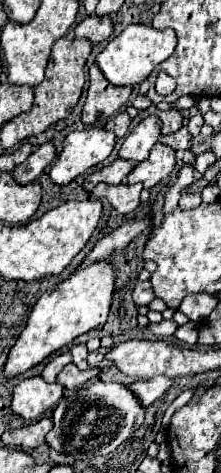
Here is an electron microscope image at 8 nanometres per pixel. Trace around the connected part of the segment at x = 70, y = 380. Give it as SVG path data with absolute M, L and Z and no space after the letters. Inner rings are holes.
M69 363L69 365L57 375L57 381L59 381L65 389L69 389L69 391L77 391L81 385L85 385L89 379L97 377L99 373L101 373L101 369L85 369L85 371L81 371L81 369L77 369L73 363Z

